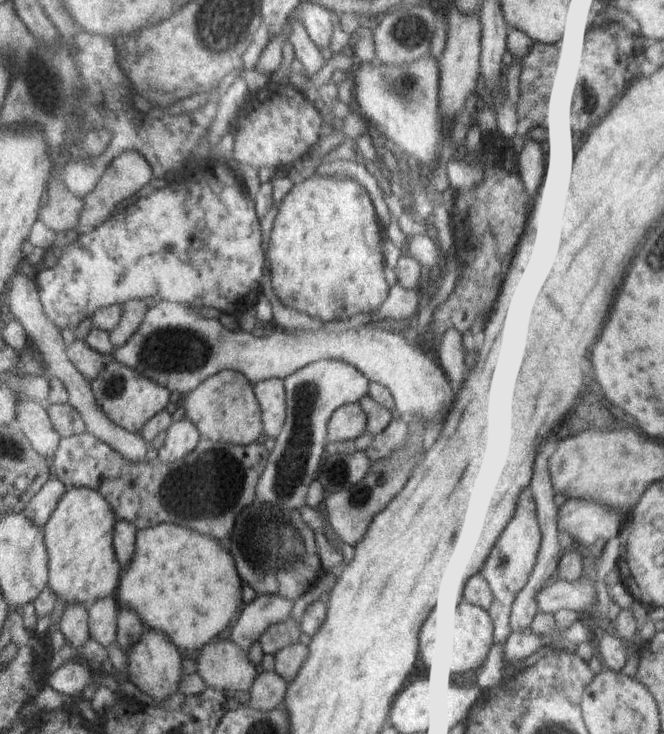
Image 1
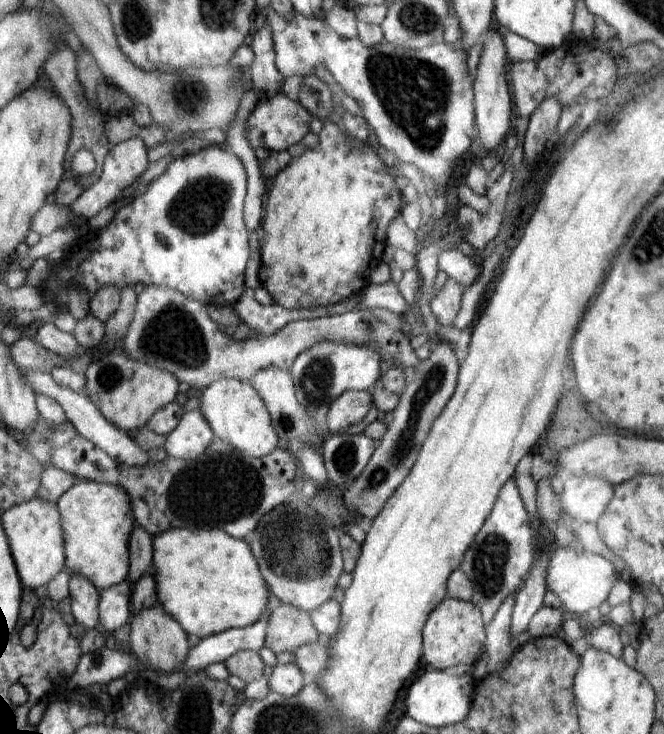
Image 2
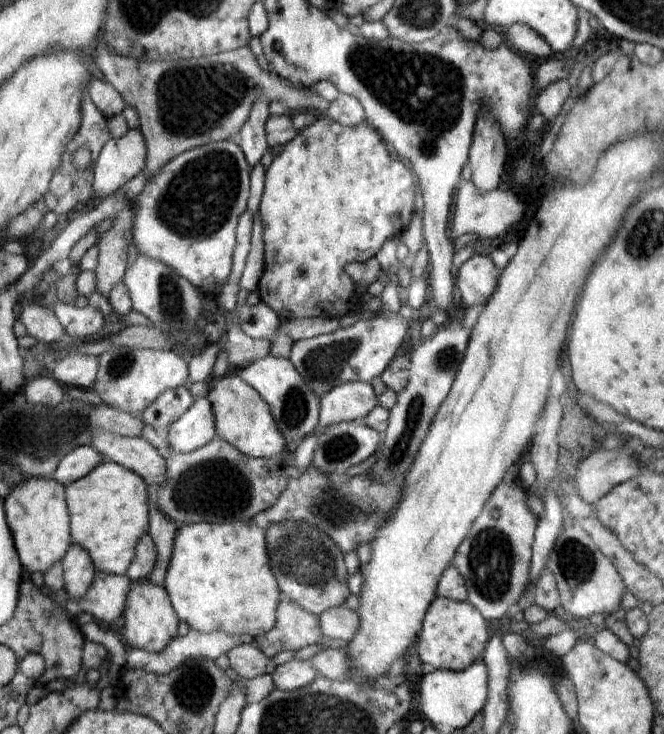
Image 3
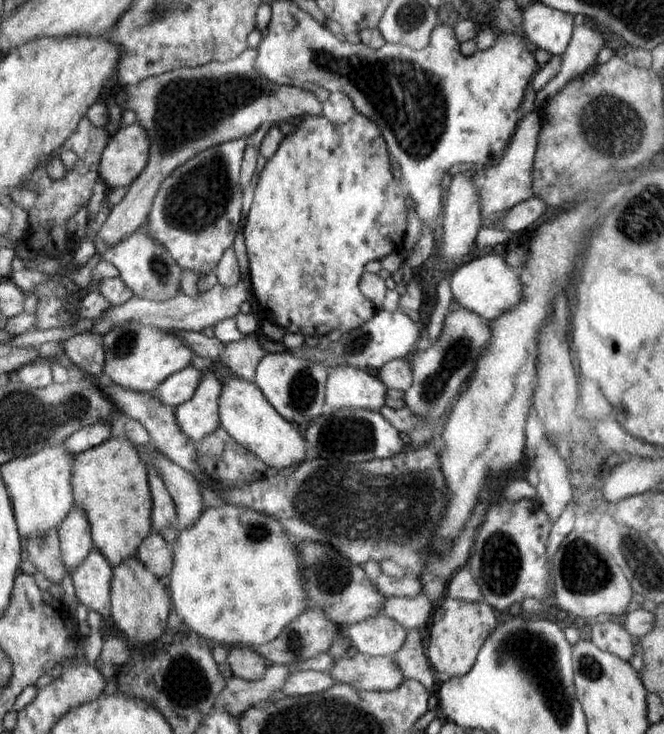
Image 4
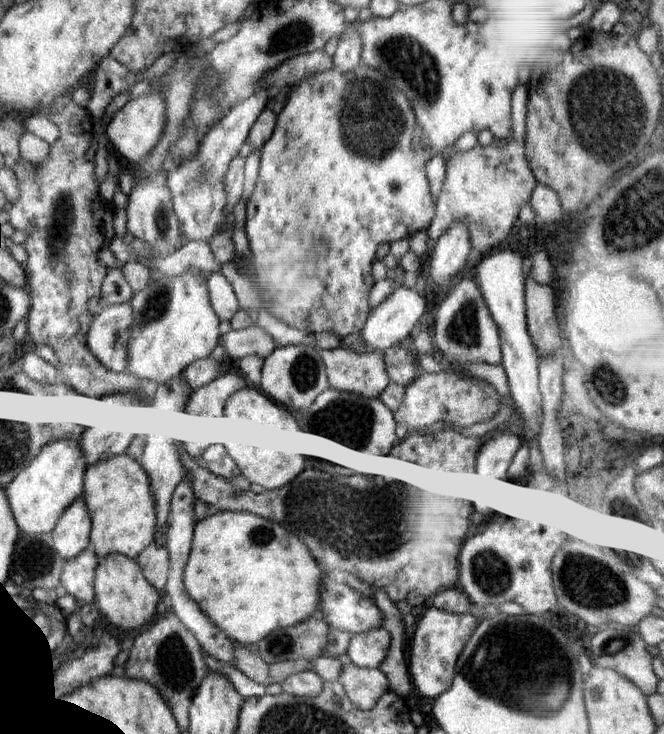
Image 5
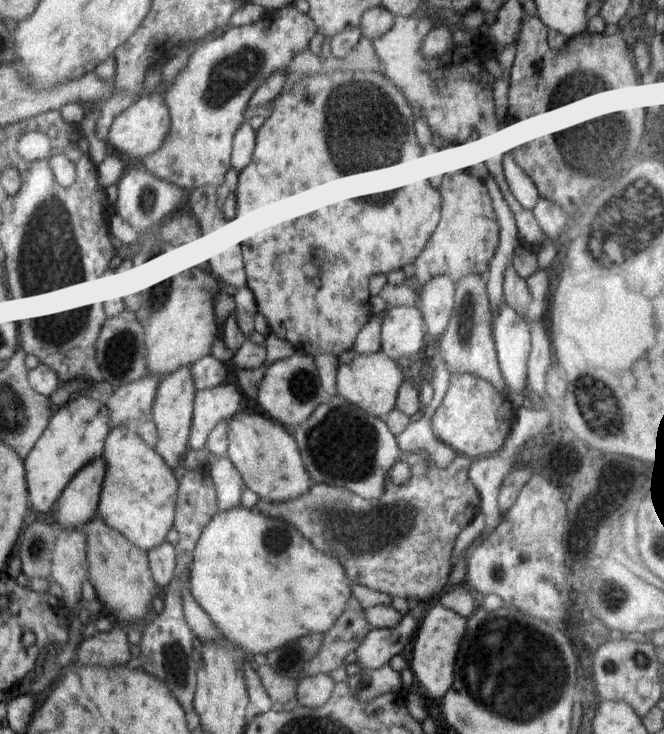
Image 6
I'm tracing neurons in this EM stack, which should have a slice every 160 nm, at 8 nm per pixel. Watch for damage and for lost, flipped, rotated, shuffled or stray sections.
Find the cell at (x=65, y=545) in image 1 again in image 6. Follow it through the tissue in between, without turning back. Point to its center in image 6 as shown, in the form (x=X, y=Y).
(x=138, y=500)

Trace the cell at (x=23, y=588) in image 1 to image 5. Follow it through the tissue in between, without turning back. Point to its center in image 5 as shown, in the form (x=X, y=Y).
(x=55, y=480)

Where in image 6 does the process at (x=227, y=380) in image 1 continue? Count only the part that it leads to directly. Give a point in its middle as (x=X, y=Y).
(x=264, y=453)

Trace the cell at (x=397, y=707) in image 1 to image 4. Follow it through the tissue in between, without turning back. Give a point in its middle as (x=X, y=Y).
(x=522, y=679)

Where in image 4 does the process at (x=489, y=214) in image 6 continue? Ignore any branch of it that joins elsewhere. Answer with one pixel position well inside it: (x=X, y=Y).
(x=505, y=186)

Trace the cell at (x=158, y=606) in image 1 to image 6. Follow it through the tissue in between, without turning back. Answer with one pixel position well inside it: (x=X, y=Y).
(x=264, y=586)

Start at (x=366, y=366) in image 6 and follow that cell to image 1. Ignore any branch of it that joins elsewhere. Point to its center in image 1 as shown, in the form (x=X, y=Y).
(x=349, y=423)

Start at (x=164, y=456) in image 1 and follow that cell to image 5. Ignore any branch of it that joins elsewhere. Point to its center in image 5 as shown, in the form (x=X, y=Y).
(x=206, y=408)

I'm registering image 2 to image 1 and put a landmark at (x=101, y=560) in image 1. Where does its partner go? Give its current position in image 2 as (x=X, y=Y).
(x=114, y=559)

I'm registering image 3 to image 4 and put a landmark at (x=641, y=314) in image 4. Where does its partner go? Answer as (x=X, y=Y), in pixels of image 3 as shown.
(x=631, y=324)

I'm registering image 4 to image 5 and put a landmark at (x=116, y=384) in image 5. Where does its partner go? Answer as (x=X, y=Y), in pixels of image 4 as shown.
(x=110, y=384)

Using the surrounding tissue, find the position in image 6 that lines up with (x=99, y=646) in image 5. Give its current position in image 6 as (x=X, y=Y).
(x=103, y=650)

